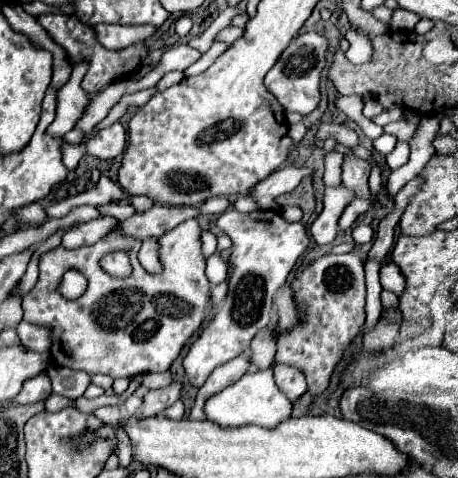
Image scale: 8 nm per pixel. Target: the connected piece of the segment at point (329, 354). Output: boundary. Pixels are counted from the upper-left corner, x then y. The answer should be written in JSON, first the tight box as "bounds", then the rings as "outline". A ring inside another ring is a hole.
{"bounds":[275,253,365,395],"outline":[[[355,253],[323,255],[291,283],[295,297],[305,311],[303,323],[281,335],[275,361],[297,367],[305,373],[309,393],[321,395],[343,359],[345,349],[357,337],[365,323],[365,271],[363,261]]]}

